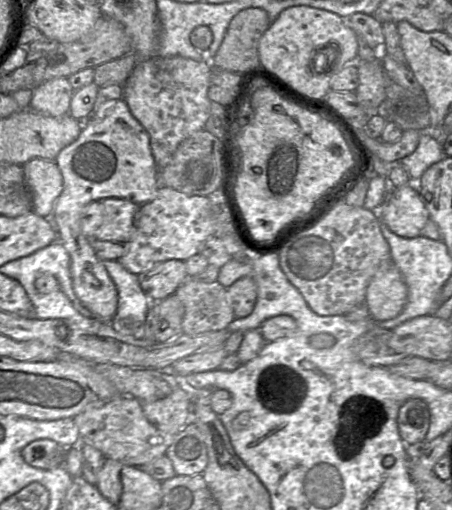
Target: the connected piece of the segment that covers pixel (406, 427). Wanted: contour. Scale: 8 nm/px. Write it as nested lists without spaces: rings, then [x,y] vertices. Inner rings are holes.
[[[411,398],[405,401],[398,412],[398,430],[406,445],[425,439],[430,425],[430,413],[425,401]]]

